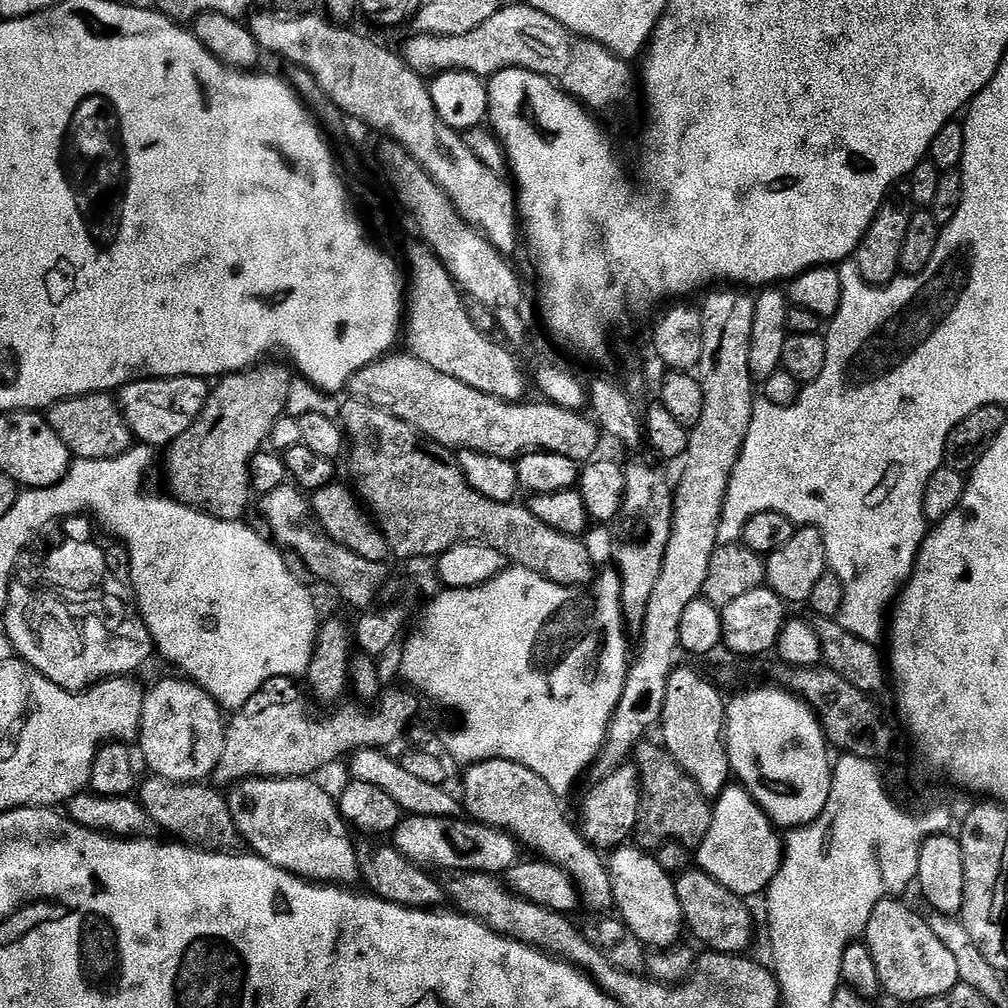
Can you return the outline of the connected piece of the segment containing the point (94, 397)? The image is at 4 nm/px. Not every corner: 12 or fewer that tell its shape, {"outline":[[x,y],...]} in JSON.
{"outline":[[92,392],[47,409],[76,460],[133,447],[119,403]]}

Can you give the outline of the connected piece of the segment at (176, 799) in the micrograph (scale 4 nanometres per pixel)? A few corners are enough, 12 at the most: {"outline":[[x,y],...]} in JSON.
{"outline":[[155,774],[138,803],[157,829],[209,852],[241,843],[228,797]]}

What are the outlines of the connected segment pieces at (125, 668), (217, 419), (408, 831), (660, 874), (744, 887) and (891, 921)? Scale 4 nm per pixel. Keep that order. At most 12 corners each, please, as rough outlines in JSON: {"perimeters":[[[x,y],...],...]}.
{"perimeters":[[[127,555],[116,588],[68,592],[20,566],[2,630],[73,694],[131,677],[152,636],[129,601]],[[294,372],[215,381],[167,445],[172,499],[245,519],[250,462],[288,410]],[[405,815],[394,847],[425,870],[507,873],[521,845],[501,828]],[[651,851],[607,857],[619,919],[649,949],[685,931],[676,882]],[[740,786],[715,797],[694,860],[736,896],[782,859],[767,812]],[[899,899],[874,906],[863,939],[881,989],[937,1000],[958,965]]]}

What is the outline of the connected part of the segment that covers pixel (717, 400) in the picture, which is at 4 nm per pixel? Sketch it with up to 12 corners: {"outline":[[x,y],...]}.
{"outline":[[751,291],[702,318],[702,419],[688,433],[640,653],[590,772],[660,723],[678,626],[703,593],[752,421]]}

